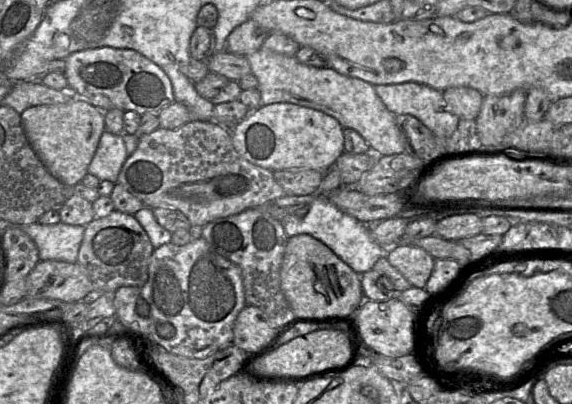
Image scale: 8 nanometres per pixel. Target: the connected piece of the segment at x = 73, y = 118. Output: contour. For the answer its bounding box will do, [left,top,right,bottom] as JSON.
[21,96,105,186]

